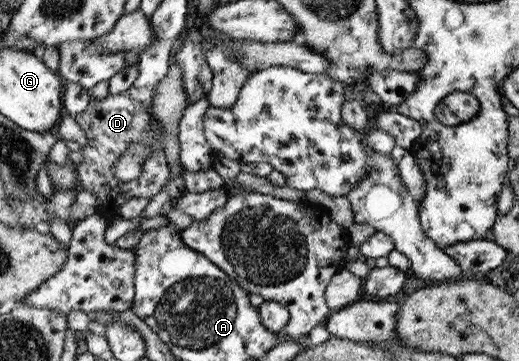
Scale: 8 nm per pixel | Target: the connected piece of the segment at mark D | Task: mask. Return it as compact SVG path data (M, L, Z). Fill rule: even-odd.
M127 92L116 95L108 94L105 98L91 98L86 106L86 111L78 113L74 120L84 131L88 144L86 148L80 149L82 162L76 165L79 188L98 198L96 213L104 216L106 220L112 221L120 217L119 211L123 203L134 197L152 198L162 190L162 187L170 178L170 166L165 157L163 147L158 147L152 151L152 155L142 163L142 173L136 182L120 183L114 175L116 160L128 152L128 148L134 142L150 142L152 146L156 144L156 139L150 139L150 122L155 119L155 115L146 109L144 102L132 99Z

